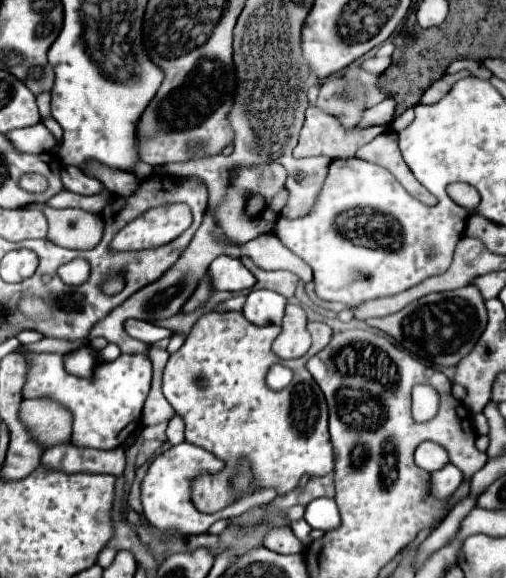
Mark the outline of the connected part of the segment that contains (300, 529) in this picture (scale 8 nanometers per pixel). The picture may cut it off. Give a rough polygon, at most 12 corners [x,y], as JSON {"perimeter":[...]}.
{"perimeter":[[305,519],[291,523],[295,537],[303,541],[303,545],[311,543]]}

